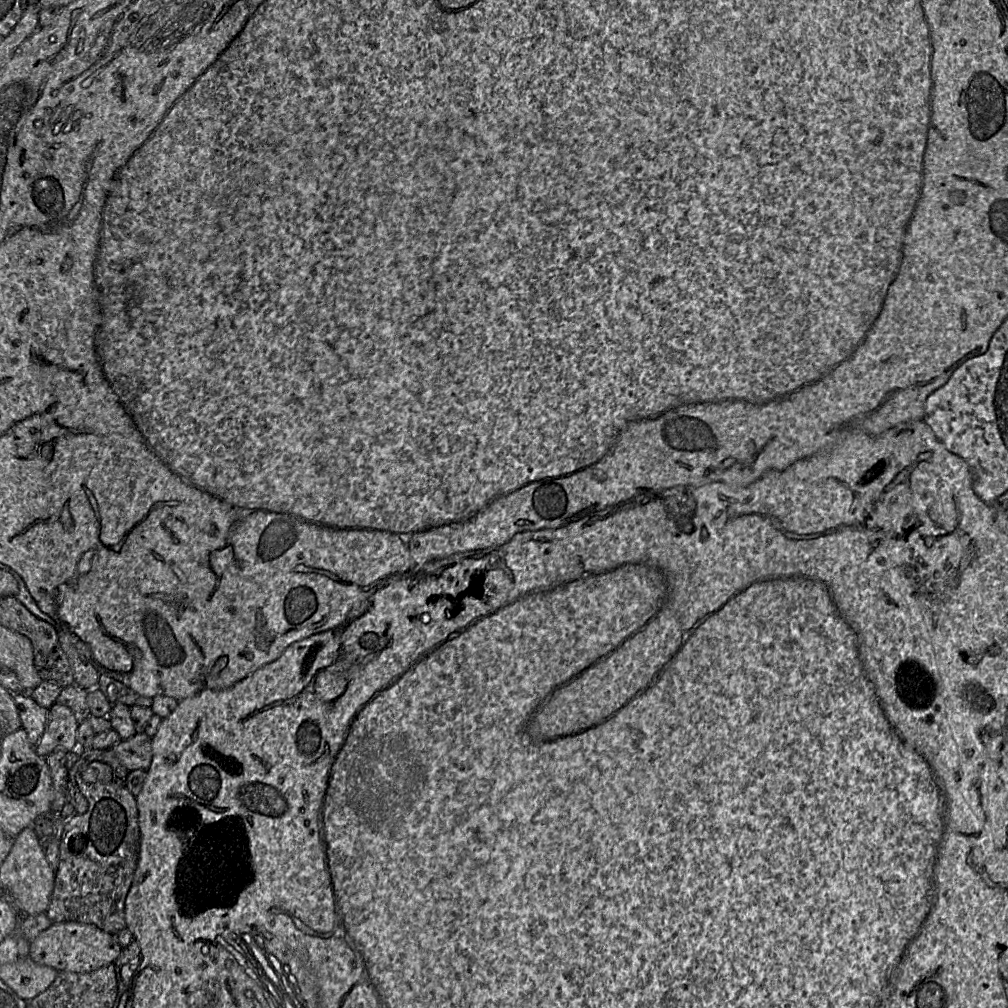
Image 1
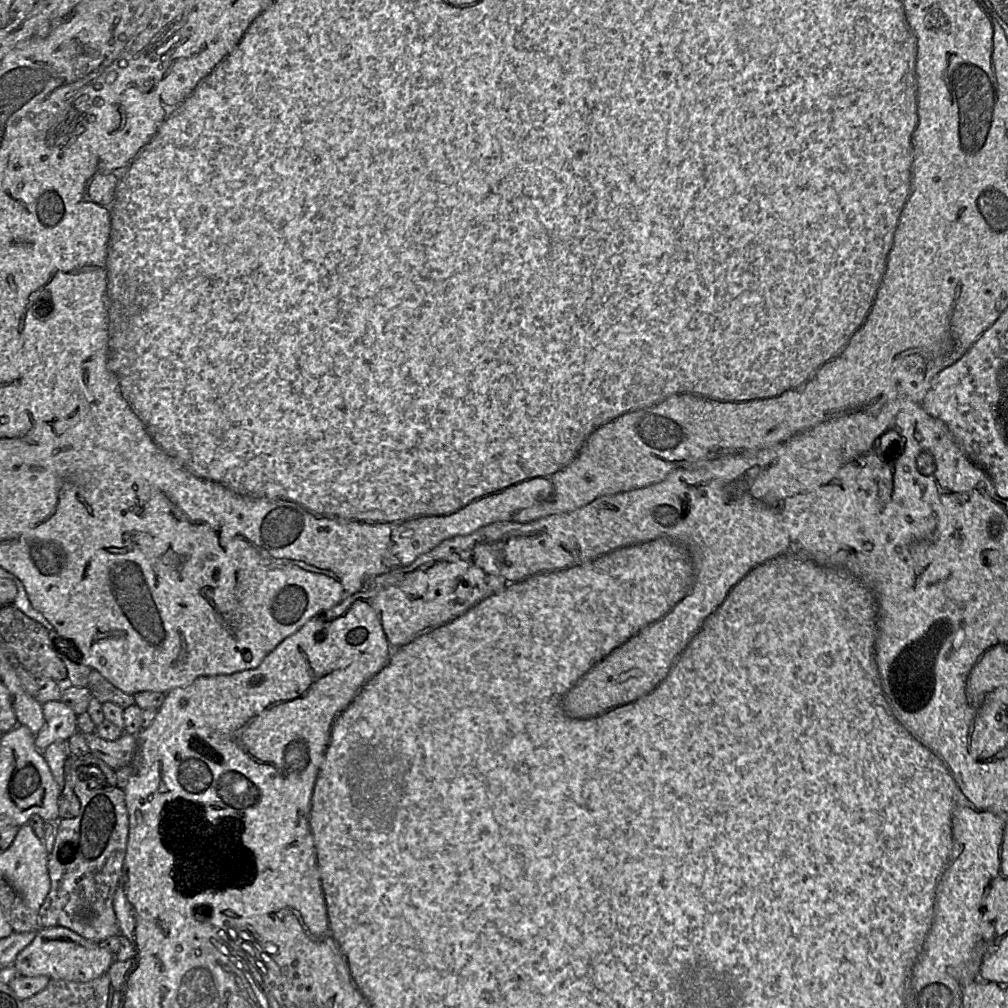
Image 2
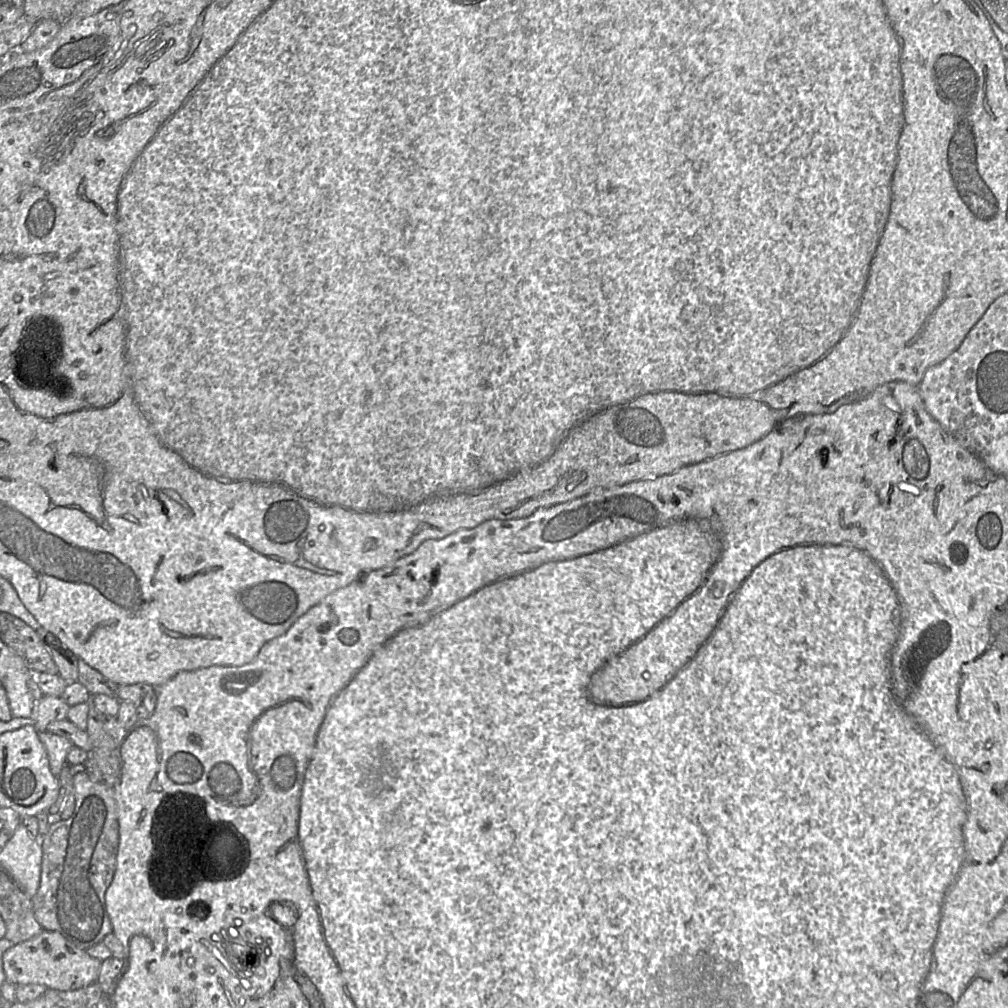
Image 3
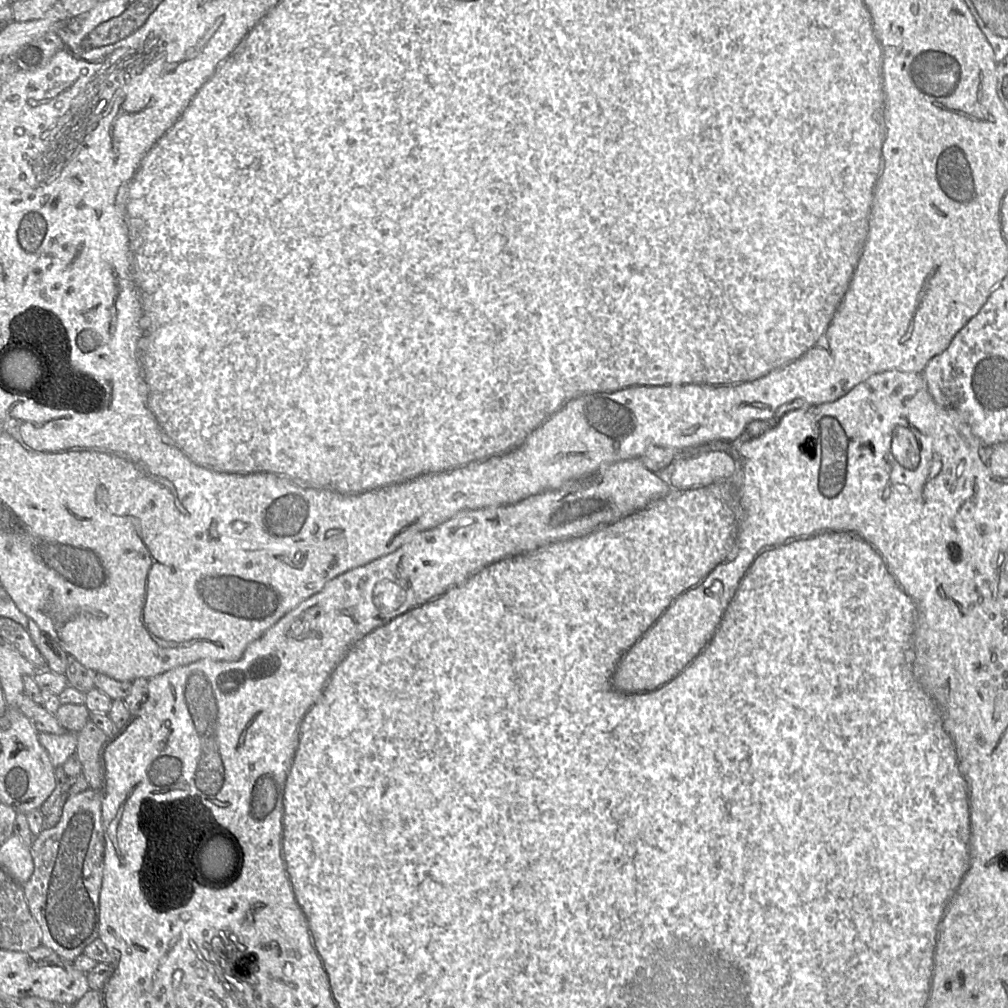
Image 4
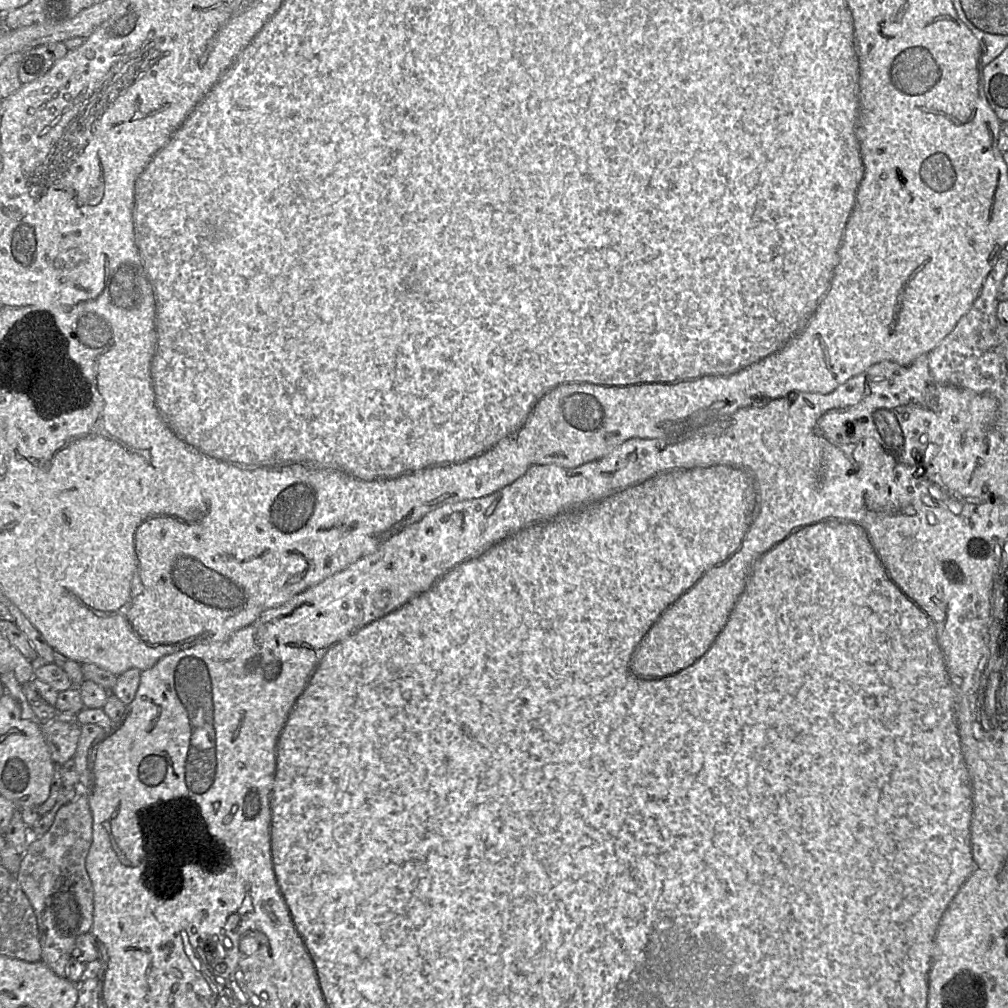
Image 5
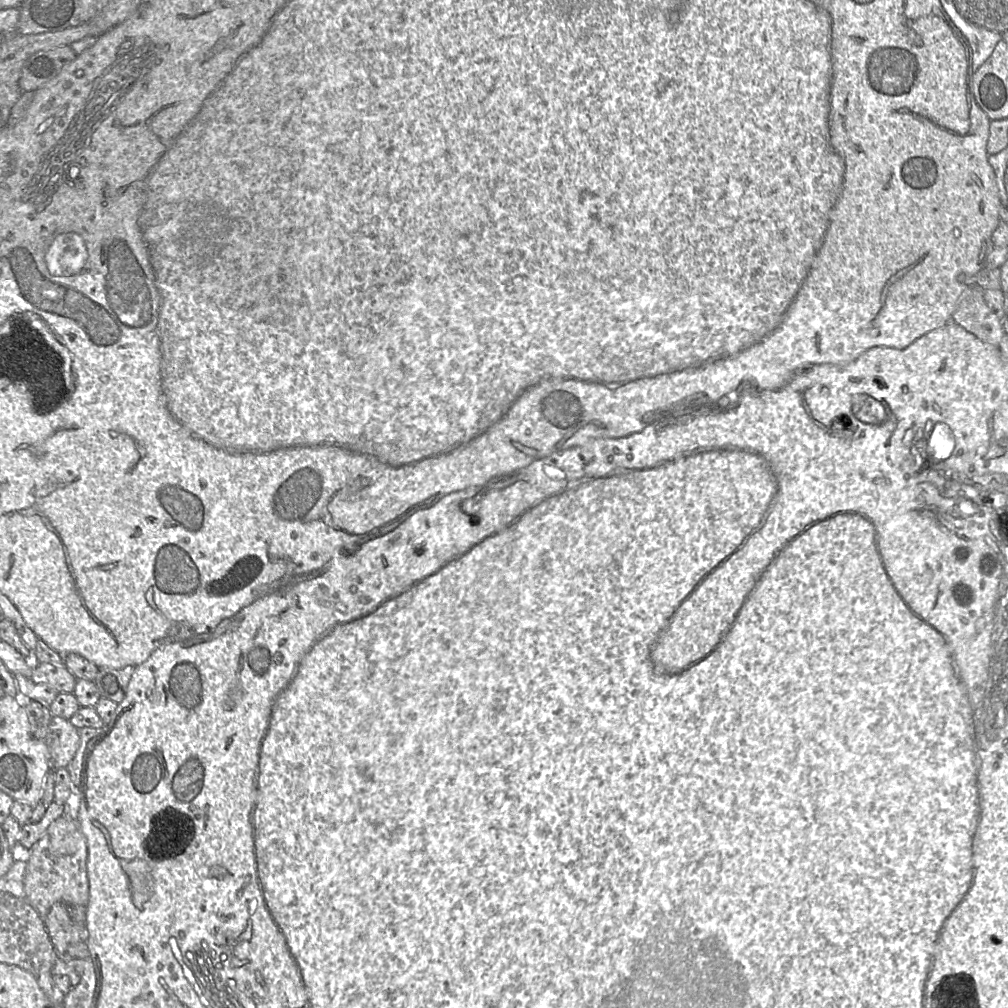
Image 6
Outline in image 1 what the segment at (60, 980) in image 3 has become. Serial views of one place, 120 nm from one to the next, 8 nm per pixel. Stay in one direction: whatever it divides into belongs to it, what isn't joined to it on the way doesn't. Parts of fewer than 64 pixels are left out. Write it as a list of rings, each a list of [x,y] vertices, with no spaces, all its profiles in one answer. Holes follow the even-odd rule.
[[[75,921],[53,923],[30,943],[29,957],[37,964],[56,969],[58,972],[88,973],[112,964],[123,948],[116,936],[93,924]]]

